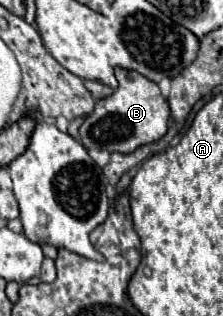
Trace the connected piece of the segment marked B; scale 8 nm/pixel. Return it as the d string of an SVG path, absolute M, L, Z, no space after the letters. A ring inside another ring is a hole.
M115 68L115 78L119 80L119 88L111 96L97 100L93 114L89 114L79 128L79 140L87 150L101 148L127 154L143 144L159 140L167 132L169 104L161 98L159 86L135 70Z

